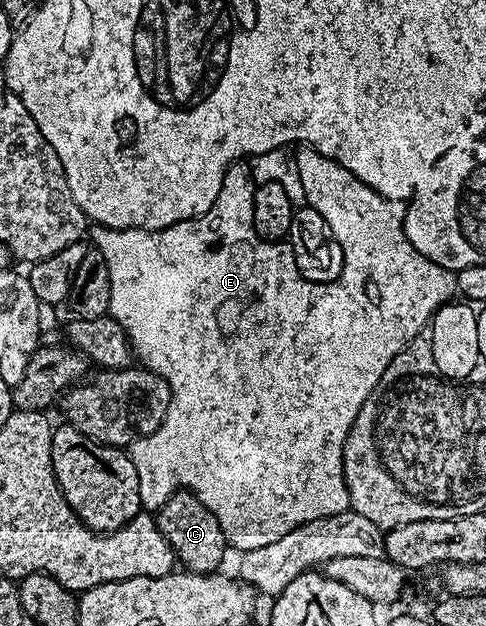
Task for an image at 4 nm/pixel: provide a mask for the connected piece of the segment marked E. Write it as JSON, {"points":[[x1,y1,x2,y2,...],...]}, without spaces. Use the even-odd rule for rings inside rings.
{"points":[[302,147,302,148,299,148,299,149,302,149,302,150,300,150,300,151,299,151,299,152,298,152,298,151,297,151,297,153,296,153,296,158,297,158,297,161,298,161,298,167,299,167,299,171,300,171,300,180,301,180,301,182,302,182,302,184,303,184,303,187,304,187,304,195,305,195,305,196,306,196,306,204,307,204,307,205,311,205,311,206,312,206,312,207,313,207,313,209,321,209,321,210,323,210,323,211,331,211,331,210,330,210,330,209,346,209,346,237,342,237,342,238,340,238,340,239,339,239,339,241,338,241,338,245,339,245,339,247,340,247,340,248,342,248,342,250,340,250,340,256,341,256,341,258,342,258,342,273,341,273,341,274,340,274,340,275,339,275,339,276,338,276,338,278,337,278,337,279,335,279,335,281,327,281,327,282,325,282,325,281,309,281,309,280,308,280,308,279,304,279,304,278,303,278,303,277,302,277,302,276,301,276,301,275,300,275,300,271,299,271,299,270,298,270,298,268,297,268,297,267,296,267,296,259,295,259,295,258,294,258,294,252,293,252,293,251,292,251,292,247,291,247,291,246,290,246,290,244,289,244,289,243,283,243,283,242,282,242,282,241,262,241,262,240,261,240,261,239,259,239,259,237,258,237,258,236,257,236,257,235,256,235,256,231,255,231,255,230,254,230,254,212,253,212,253,211,252,211,252,203,253,203,253,202,254,202,254,190,255,190,255,188,256,188,256,184,255,184,255,181,254,181,254,180,253,180,253,178,252,178,252,177,251,177,251,175,250,175,250,167,249,167,249,164,247,164,247,162,246,162,246,161,245,161,245,160,242,160,242,159,239,159,239,160,237,160,237,161,234,161,234,162,232,162,232,163,231,163,231,164,230,164,230,166,229,166,229,167,228,167,228,171,227,171,227,172,226,172,226,174,225,174,225,175,224,175,224,183,223,183,223,184,222,184,222,186,221,186,221,187,220,187,220,195,216,195,216,203,212,203,212,207,211,207,211,208,210,208,210,210,209,210,209,211,207,211,207,212,206,212,206,213,205,213,205,214,204,214,204,215,200,215,200,216,199,216,199,217,193,217,193,218,192,218,192,220,190,220,190,221,181,221,181,222,180,222,180,223,176,223,176,224,175,224,175,225,174,225,174,226,173,226,173,227,172,227,172,228,171,228,171,229,155,229,155,230,153,230,153,231,151,231,151,230,148,230,148,229,109,229,109,228,108,228,108,227,107,227,107,226,106,226,106,225,94,225,94,226,93,226,93,228,91,228,91,229,90,229,90,230,89,230,89,233,88,233,88,237,89,237,89,240,90,240,90,241,91,241,91,242,93,242,93,244,94,244,94,245,95,245,95,246,96,246,96,248,98,248,98,250,99,250,99,251,100,251,100,255,104,255,104,263,108,263,108,275,109,275,109,276,110,276,110,278,111,278,111,279,112,279,112,295,111,295,111,296,110,296,110,311,109,311,109,316,112,316,112,317,114,317,114,318,115,318,115,319,116,319,116,323,120,323,120,327,124,327,124,331,125,331,125,332,126,332,126,334,127,334,127,335,128,335,128,339,129,339,129,340,130,340,130,348,131,348,131,350,132,350,132,353,133,353,133,356,134,356,134,357,135,357,135,358,137,358,137,360,138,360,138,357,139,357,139,359,140,359,140,360,142,360,142,361,139,361,139,362,141,362,141,364,142,364,142,365,143,365,143,366,145,366,145,368,147,368,147,369,150,369,150,370,151,370,151,371,153,371,153,373,155,373,155,374,156,374,156,375,160,375,160,376,161,376,161,377,163,377,163,379,164,379,164,380,165,380,165,381,166,381,166,382,167,382,167,383,168,383,168,387,169,387,169,388,170,388,170,390,171,390,171,391,172,391,172,399,171,399,171,400,170,400,170,406,169,406,169,407,168,407,168,415,167,415,167,416,166,416,166,418,165,418,165,419,164,419,164,423,160,423,160,427,159,427,159,428,158,428,158,429,157,429,157,430,156,430,156,431,152,431,152,435,148,435,148,436,147,436,147,437,141,437,141,438,140,438,140,439,136,439,136,440,135,440,135,441,134,441,134,442,132,442,132,443,131,443,131,445,129,445,129,446,128,446,128,452,129,452,129,454,130,454,130,458,131,458,131,459,132,459,132,467,136,467,136,479,140,479,140,499,141,499,141,500,142,500,142,508,143,508,143,510,146,510,146,511,156,511,156,510,158,510,158,509,159,509,159,507,161,507,161,506,162,506,162,504,163,504,163,503,165,503,165,501,167,501,167,500,168,500,168,499,169,499,169,498,170,498,170,496,171,496,171,495,172,495,172,494,173,494,173,493,176,493,176,492,179,492,179,491,185,491,185,492,187,492,187,493,195,493,195,495,197,495,197,496,198,496,198,498,199,498,199,499,200,499,200,503,204,503,204,507,208,507,208,511,212,511,212,515,216,515,216,520,217,520,217,521,218,521,218,522,219,522,219,523,220,523,220,527,221,527,221,528,222,528,222,530,223,530,223,531,224,531,224,539,225,539,225,540,226,540,226,543,227,543,227,546,229,546,229,548,230,548,230,549,231,549,231,550,234,550,234,549,238,549,238,550,237,550,237,551,241,551,241,552,242,552,242,553,247,553,247,552,248,552,248,551,252,551,252,550,253,550,253,549,255,549,255,548,256,548,256,547,268,547,268,543,276,543,276,539,284,539,284,535,288,535,288,531,296,531,296,530,297,530,297,529,298,529,298,528,299,528,299,527,300,527,300,526,301,526,301,525,303,525,303,524,304,524,304,523,312,523,312,522,313,522,313,521,315,521,315,520,316,520,316,519,320,519,320,518,321,518,321,517,331,517,331,516,332,516,332,515,340,515,340,514,341,514,341,513,345,513,345,512,347,512,347,510,349,510,349,509,350,509,350,496,349,496,349,495,348,495,348,487,347,487,347,486,346,486,346,480,345,480,345,479,344,479,344,475,343,475,343,474,342,474,342,460,343,460,343,459,344,459,344,443,345,443,345,442,346,442,346,440,347,440,347,439,348,439,348,431,349,431,349,430,350,430,350,428,351,428,351,427,352,427,352,423,353,423,353,422,354,422,354,420,355,420,355,419,356,419,356,415,357,415,357,414,358,414,358,412,359,412,359,411,360,411,360,407,361,407,361,406,362,406,362,404,363,404,363,403,364,403,364,399,368,399,368,395,369,395,369,394,370,394,370,392,371,392,371,391,373,391,373,389,375,389,375,387,377,387,377,385,378,385,378,384,379,384,379,383,380,383,380,379,381,379,381,378,382,378,382,376,383,376,383,375,384,375,384,371,385,371,385,370,386,370,386,368,387,368,387,367,388,367,388,366,390,366,390,364,391,364,391,363,392,363,392,359,396,359,396,355,397,355,397,354,398,354,398,353,400,353,400,352,402,352,402,350,403,350,403,349,405,349,405,348,406,348,406,346,407,346,407,345,410,345,410,344,411,344,411,343,413,343,413,341,414,341,414,340,415,340,415,339,416,339,416,335,417,335,417,334,418,334,418,332,419,332,419,331,420,331,420,330,422,330,422,329,423,329,423,327,425,327,425,326,426,326,426,325,429,325,429,323,430,323,430,318,431,318,431,317,433,317,433,316,434,316,434,313,435,313,435,311,436,311,436,310,437,310,437,309,438,309,438,308,439,308,439,307,440,307,440,306,441,306,441,305,442,305,442,304,444,304,444,303,446,303,446,302,449,302,449,301,450,301,450,300,451,300,451,298,453,298,453,297,450,297,450,296,452,296,452,295,453,295,453,296,455,296,455,293,456,293,456,277,455,277,455,274,454,274,454,273,453,273,453,272,451,272,451,270,448,270,448,269,445,269,445,268,444,268,444,267,440,267,440,266,439,266,439,265,437,265,437,264,436,264,436,263,432,263,432,259,428,259,428,258,427,258,427,257,425,257,425,256,424,256,424,255,420,255,420,251,416,251,416,247,412,247,412,243,411,243,411,242,410,242,410,240,409,240,409,239,408,239,408,235,407,235,407,234,406,234,406,205,405,205,405,204,403,204,403,202,401,202,401,201,393,201,393,200,392,200,392,199,388,199,388,198,387,198,387,197,381,197,381,196,380,196,380,194,379,194,379,193,377,193,377,192,376,192,376,191,372,191,372,187,368,187,368,186,367,186,367,185,365,185,365,183,363,183,363,181,361,181,361,180,360,180,360,179,356,179,356,175,352,175,352,174,351,174,351,173,349,173,349,172,348,172,348,170,347,170,347,169,345,169,345,168,344,168,344,167,340,167,340,163,336,163,336,162,335,162,335,161,333,161,333,160,332,160,332,159,328,159,328,158,327,158,327,157,325,157,325,156,324,156,324,155,320,155,320,151,316,151,316,150,315,150,315,149,311,149,311,148,309,148,309,147],[162,341,167,341,167,345,166,345,166,353,167,353,167,355,168,355,168,356,170,356,170,357,166,357,166,358,164,358,164,359,163,359,163,361,162,361,162,353,161,353,161,351,160,351,160,350,158,350,158,348,160,348,160,347,161,347,161,345,162,345]]}

